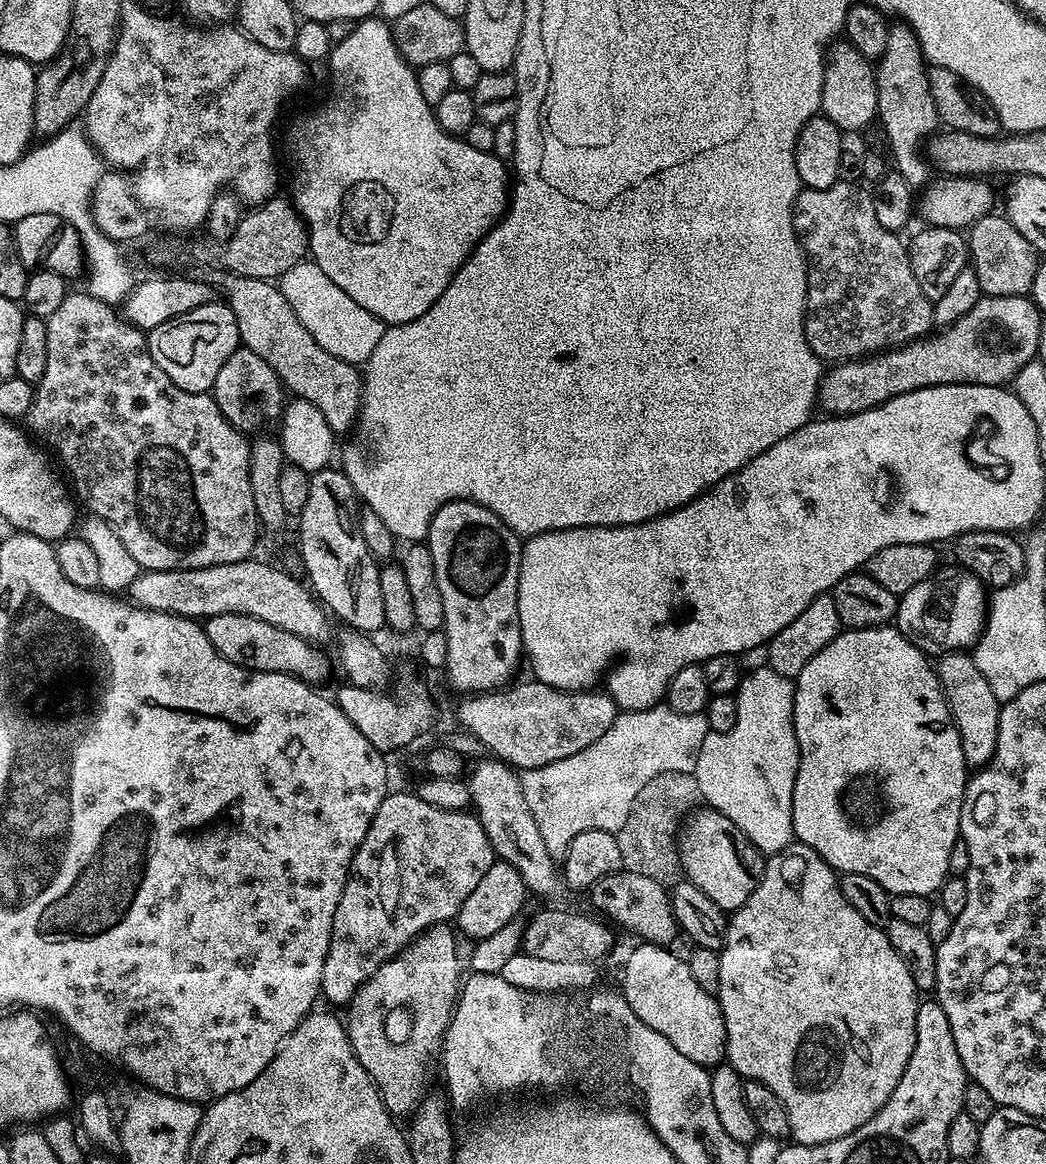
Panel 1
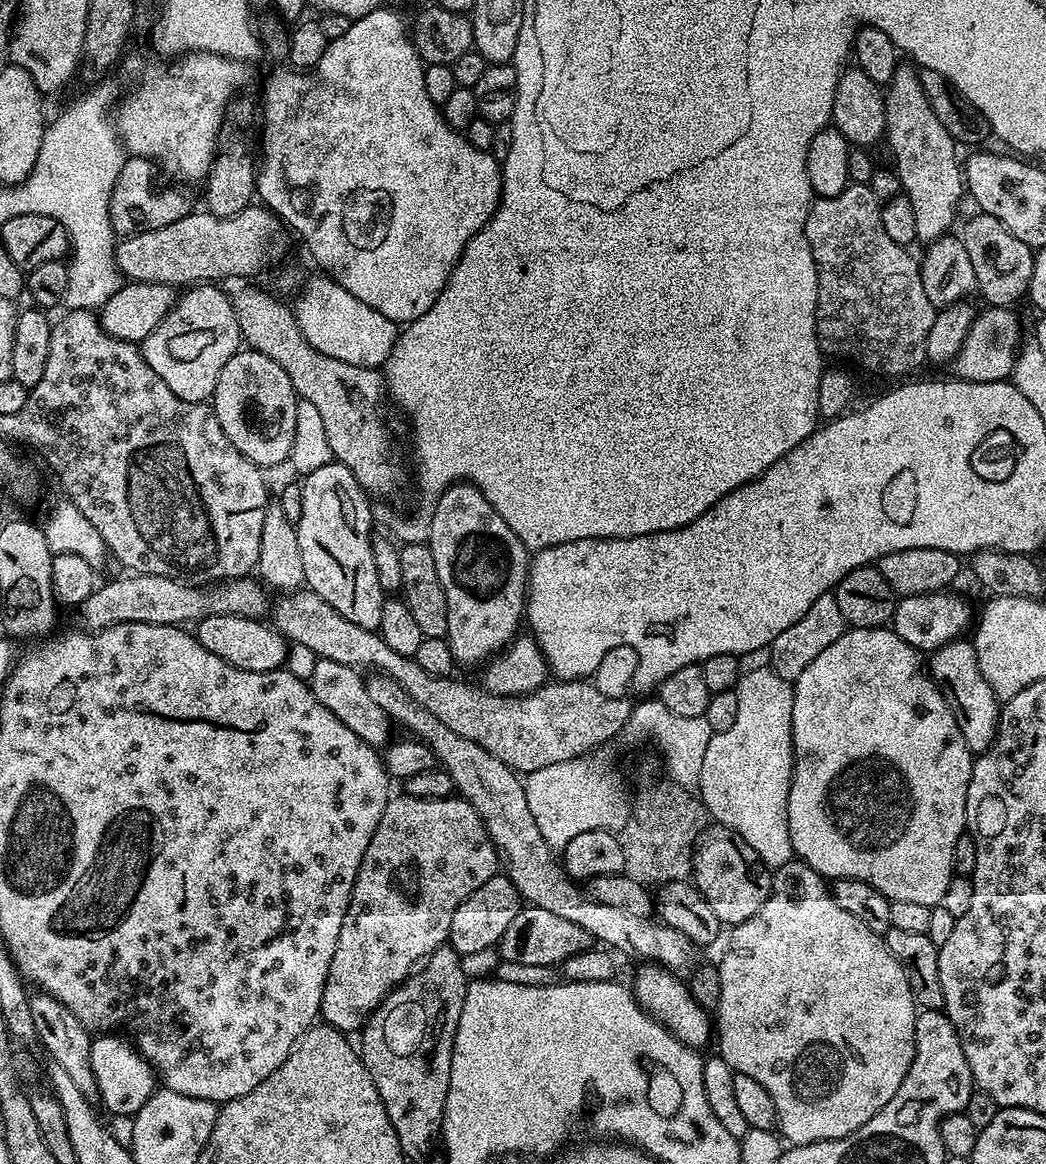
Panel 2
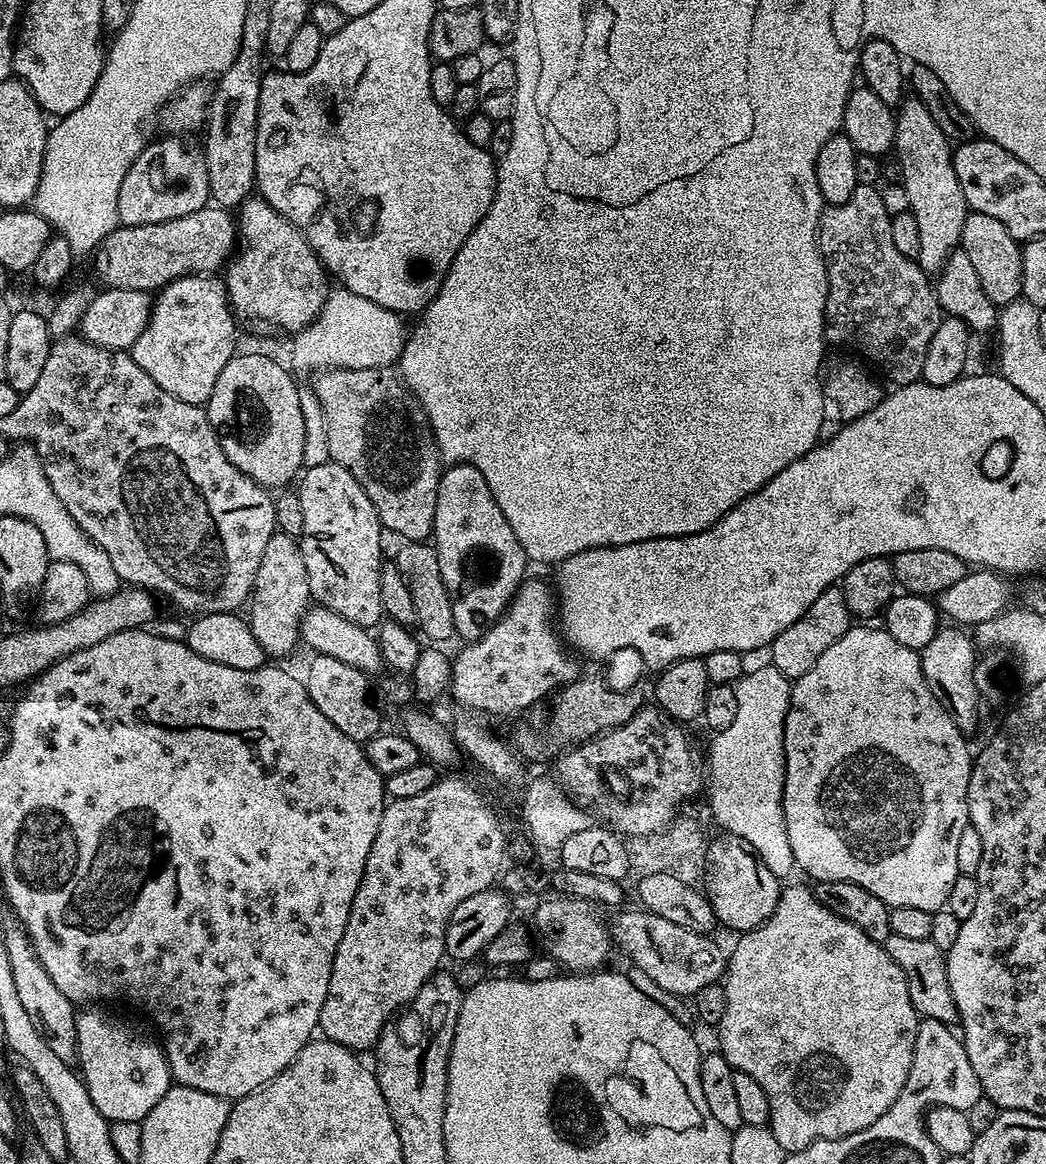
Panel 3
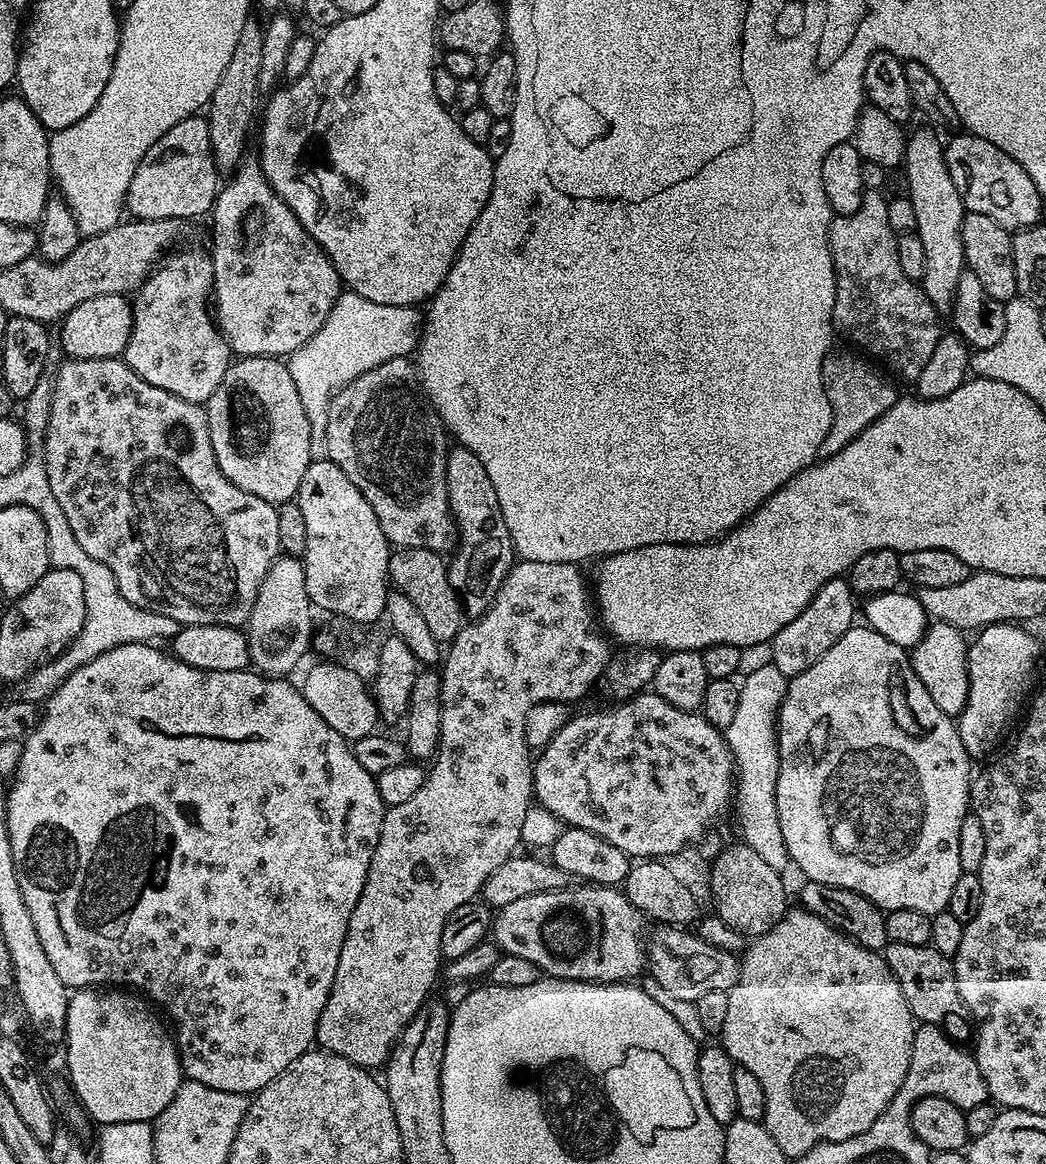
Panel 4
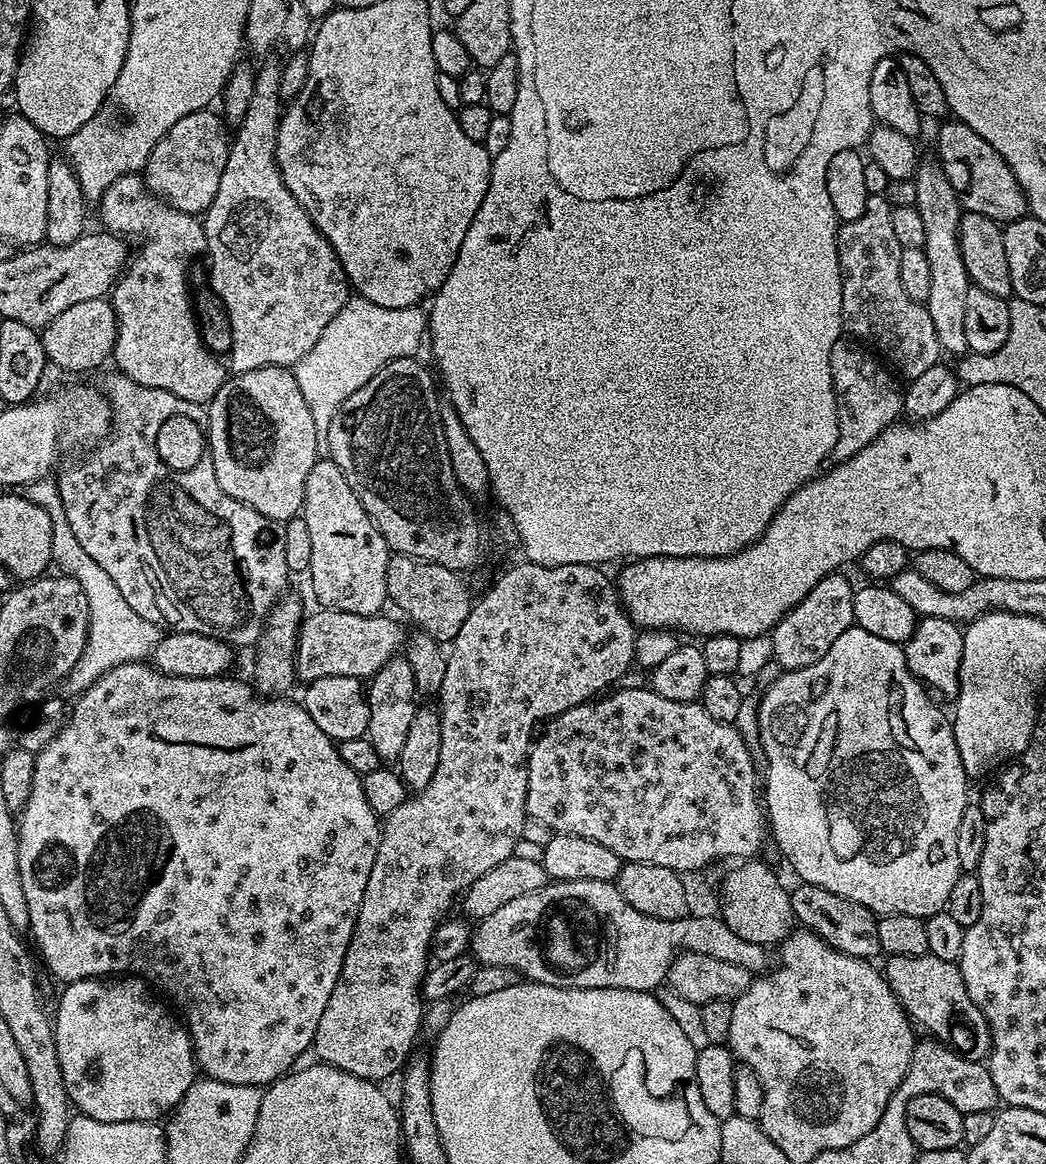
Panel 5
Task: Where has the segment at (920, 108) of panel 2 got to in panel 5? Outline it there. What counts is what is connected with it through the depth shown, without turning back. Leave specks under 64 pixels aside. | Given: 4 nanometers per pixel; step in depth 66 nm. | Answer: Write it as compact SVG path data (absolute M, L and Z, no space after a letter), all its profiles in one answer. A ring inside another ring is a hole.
M936 162L921 163L916 169L914 185L916 184L916 199L914 205L922 216L925 242L923 245L926 254L926 262L930 266L930 298L926 301L926 307L930 319L934 321L934 334L938 334L938 342L945 353L948 352L955 358L960 358L968 352L966 342L966 294L974 286L968 277L966 265L962 260L962 251L959 249L959 222L962 215L962 207L959 196L956 195L954 186L947 180L943 169Z

